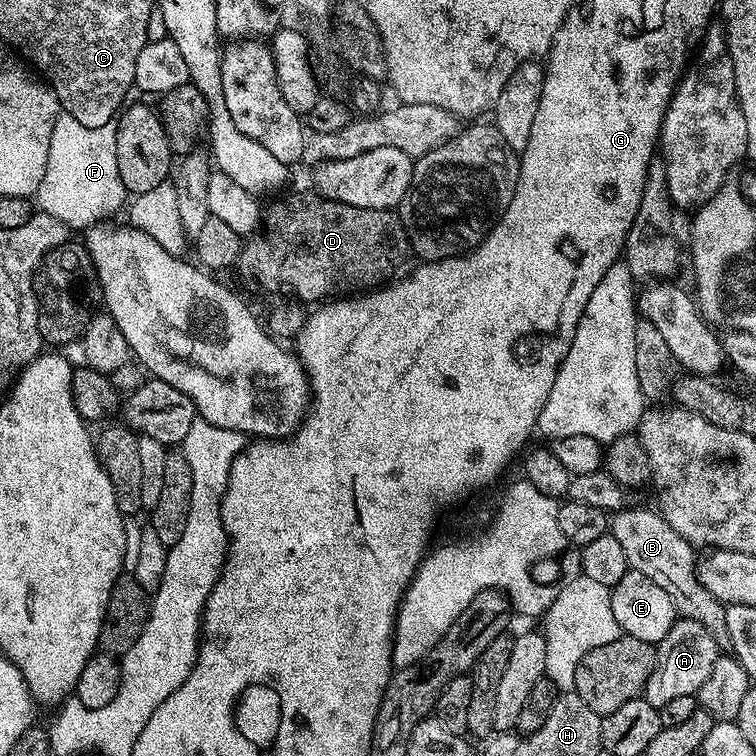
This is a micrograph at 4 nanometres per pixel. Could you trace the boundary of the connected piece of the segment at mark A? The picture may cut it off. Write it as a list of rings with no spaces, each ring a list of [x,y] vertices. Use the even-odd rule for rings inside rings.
[[[677,619],[656,648],[656,665],[646,682],[642,698],[650,702],[650,706],[660,709],[674,698],[696,696],[702,682],[710,678],[710,670],[714,670],[714,662],[722,654],[722,648],[716,644],[719,644],[717,637],[712,636],[710,630],[702,626],[702,622]]]

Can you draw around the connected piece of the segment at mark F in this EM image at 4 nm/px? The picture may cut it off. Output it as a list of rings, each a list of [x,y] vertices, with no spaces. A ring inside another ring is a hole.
[[[67,114],[56,117],[54,134],[50,134],[50,154],[46,158],[46,174],[42,174],[42,182],[34,193],[34,204],[39,211],[50,218],[58,218],[69,230],[86,230],[93,224],[107,221],[111,212],[125,207],[126,193],[122,186],[122,178],[118,174],[118,158],[116,157],[116,124],[104,126],[82,126],[78,118]]]

